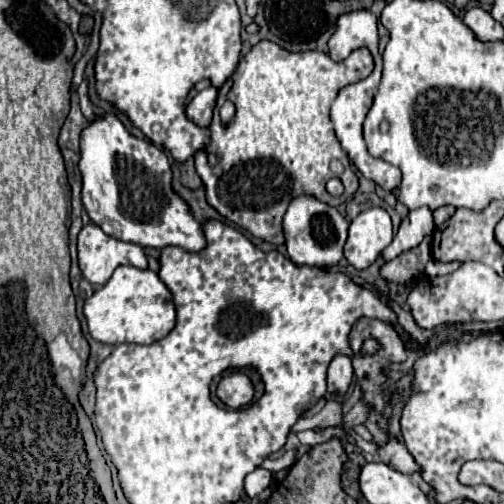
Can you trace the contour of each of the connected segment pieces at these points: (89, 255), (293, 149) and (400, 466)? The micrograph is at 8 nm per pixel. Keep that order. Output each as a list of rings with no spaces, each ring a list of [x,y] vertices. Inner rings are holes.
[[[86,224],[78,234],[78,266],[94,286],[104,286],[118,266],[148,268],[144,250],[138,244],[116,240],[96,224]]]
[[[272,42],[256,44],[240,60],[236,72],[228,78],[228,82],[220,88],[218,102],[214,108],[214,118],[210,124],[210,132],[212,132],[210,142],[206,148],[202,148],[194,154],[196,172],[204,182],[208,204],[212,208],[216,208],[224,218],[234,222],[236,226],[246,228],[252,236],[262,238],[272,244],[284,244],[282,216],[286,214],[286,208],[288,208],[290,200],[294,200],[294,196],[300,196],[300,194],[314,196],[316,200],[322,200],[324,204],[330,204],[330,206],[340,206],[342,202],[352,198],[352,194],[358,190],[358,178],[350,170],[348,156],[342,150],[342,146],[334,134],[334,128],[330,122],[330,106],[344,86],[366,78],[372,72],[372,68],[374,68],[374,62],[366,48],[354,50],[342,62],[334,62],[334,60],[330,60],[330,56],[326,56],[324,52],[318,52],[318,50],[292,54]],[[226,98],[236,104],[236,118],[228,128],[222,128],[218,110]],[[210,152],[220,156],[218,166],[208,166],[206,156]],[[332,160],[340,160],[344,164],[344,172],[338,176],[344,184],[344,194],[338,198],[330,196],[324,188],[326,180],[336,176],[330,170]]]
[[[388,434],[388,442],[378,446],[378,456],[384,464],[392,466],[394,470],[402,472],[402,474],[414,474],[420,472],[420,466],[416,464],[416,460],[412,458],[412,454],[406,450],[404,442],[400,442],[396,436]]]

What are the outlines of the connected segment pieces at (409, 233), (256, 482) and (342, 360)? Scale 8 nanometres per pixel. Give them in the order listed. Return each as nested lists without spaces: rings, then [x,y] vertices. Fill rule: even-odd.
[[[418,208],[412,210],[400,224],[398,234],[394,236],[392,244],[382,252],[384,262],[394,260],[396,256],[400,256],[402,252],[408,252],[410,248],[416,248],[424,236],[434,232],[434,218],[432,218],[432,210],[430,208]]]
[[[256,468],[254,472],[250,472],[250,474],[246,476],[246,482],[244,482],[246,494],[248,494],[250,498],[258,496],[262,490],[268,488],[270,480],[272,480],[272,472],[268,472],[268,470],[264,470],[264,468]]]
[[[336,354],[328,366],[328,392],[346,394],[352,384],[352,362],[346,354]]]

